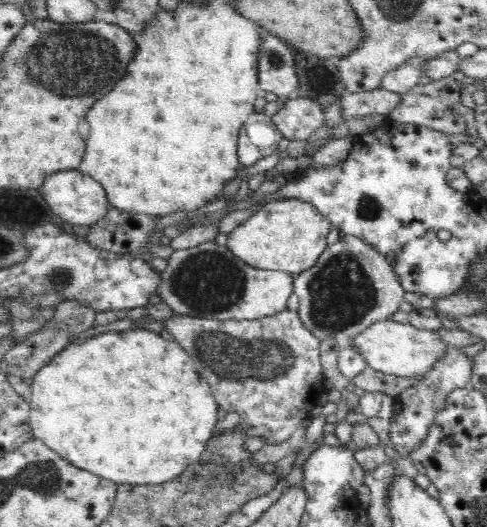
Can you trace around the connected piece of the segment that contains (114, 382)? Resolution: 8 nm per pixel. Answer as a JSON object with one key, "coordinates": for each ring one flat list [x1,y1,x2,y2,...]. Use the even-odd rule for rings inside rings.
{"coordinates":[[142,327,131,328,123,332,111,331,98,334,85,341,74,343,74,345,67,345,35,374,31,393,27,399,30,403,30,424,33,435,75,467,90,471,99,477,114,481,116,484,154,486,173,481,187,469,187,466,199,461,209,439,214,435,215,423,219,421,217,413,219,413,220,405,211,393,208,381,199,377,197,373,191,356,184,349,181,349,179,343,175,340,163,339,161,335]]}

